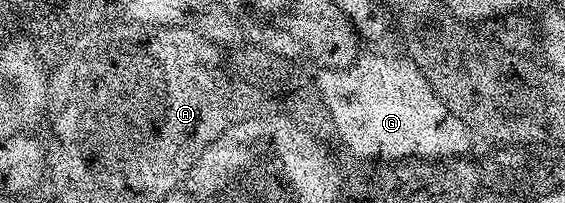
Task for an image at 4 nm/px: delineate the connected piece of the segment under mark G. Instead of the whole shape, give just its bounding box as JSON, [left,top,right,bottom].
[316,53,471,160]

